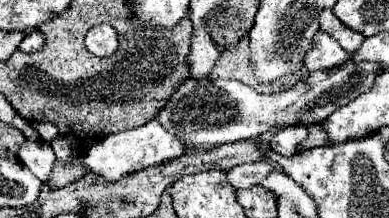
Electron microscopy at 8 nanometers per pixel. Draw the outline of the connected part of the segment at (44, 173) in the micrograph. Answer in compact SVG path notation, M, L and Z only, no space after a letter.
M21 144L17 156L37 178L41 178L43 182L49 180L53 166L43 166L43 144Z

